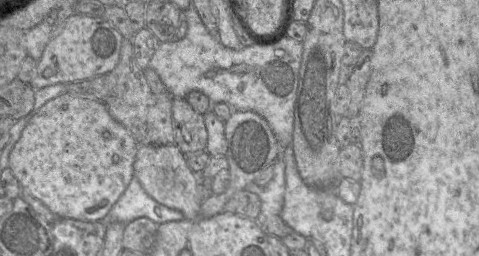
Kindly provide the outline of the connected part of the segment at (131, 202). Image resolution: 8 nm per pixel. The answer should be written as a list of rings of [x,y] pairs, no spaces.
[[[134,176],[126,190],[100,222],[107,226],[114,222],[129,223],[139,217],[149,218],[156,224],[180,221],[185,218],[181,211],[169,208],[149,196]]]

